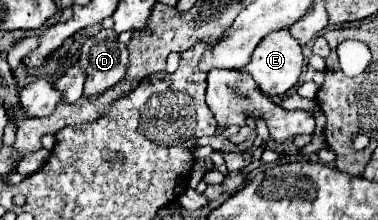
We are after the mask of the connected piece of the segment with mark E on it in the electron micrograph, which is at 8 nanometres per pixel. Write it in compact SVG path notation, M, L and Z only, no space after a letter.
M289 29L273 31L271 35L267 35L255 47L255 51L251 55L251 61L241 71L251 75L251 79L255 79L255 85L259 87L259 91L263 91L265 95L269 95L269 97L283 95L283 93L287 93L299 81L299 75L303 71L301 43L295 43L295 39L291 39Z

